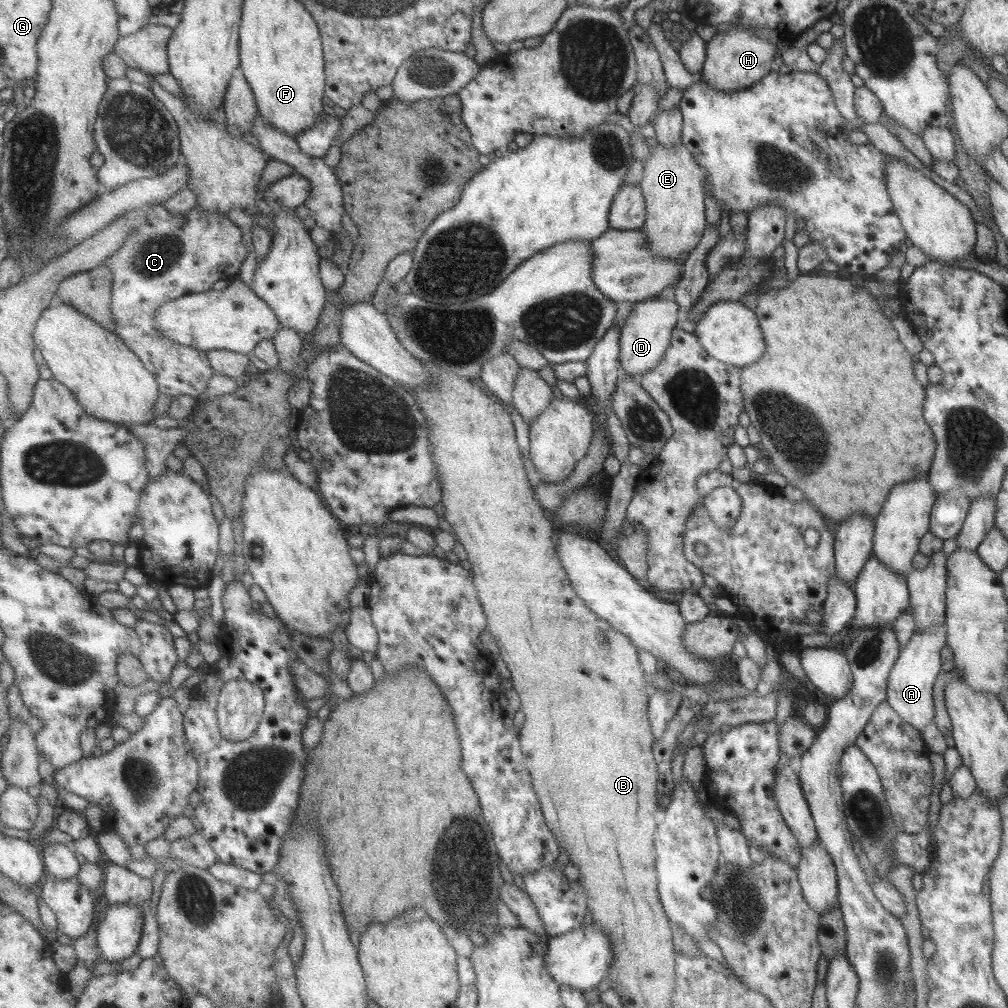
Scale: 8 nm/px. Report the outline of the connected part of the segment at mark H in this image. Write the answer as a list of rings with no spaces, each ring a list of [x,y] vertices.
[[[743,26],[727,32],[716,32],[707,42],[706,48],[706,60],[698,75],[700,80],[704,80],[705,84],[718,91],[748,88],[775,68],[776,43],[758,37],[753,27]]]

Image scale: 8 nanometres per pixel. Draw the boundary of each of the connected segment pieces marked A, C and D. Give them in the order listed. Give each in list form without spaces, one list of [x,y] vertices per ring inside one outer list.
[[[946,623],[928,629],[916,629],[906,646],[902,648],[888,676],[887,701],[890,706],[912,727],[922,734],[924,727],[934,720],[932,688],[942,670],[940,650],[946,646]]]
[[[164,204],[152,209],[146,215],[146,219],[132,229],[124,247],[120,247],[120,250],[104,261],[103,265],[110,266],[116,274],[112,306],[116,332],[123,337],[132,350],[139,354],[147,368],[156,374],[163,394],[176,397],[188,394],[197,398],[203,396],[214,378],[215,369],[208,351],[185,346],[164,335],[157,322],[157,313],[169,301],[210,292],[218,280],[223,279],[230,283],[238,277],[246,258],[248,258],[248,246],[244,244],[244,232],[236,222],[230,220],[228,215],[220,211],[204,209],[192,209],[186,214],[176,215]]]
[[[668,294],[647,299],[633,306],[620,334],[620,365],[625,375],[642,375],[656,367],[669,348],[671,336],[680,318],[679,305]]]

